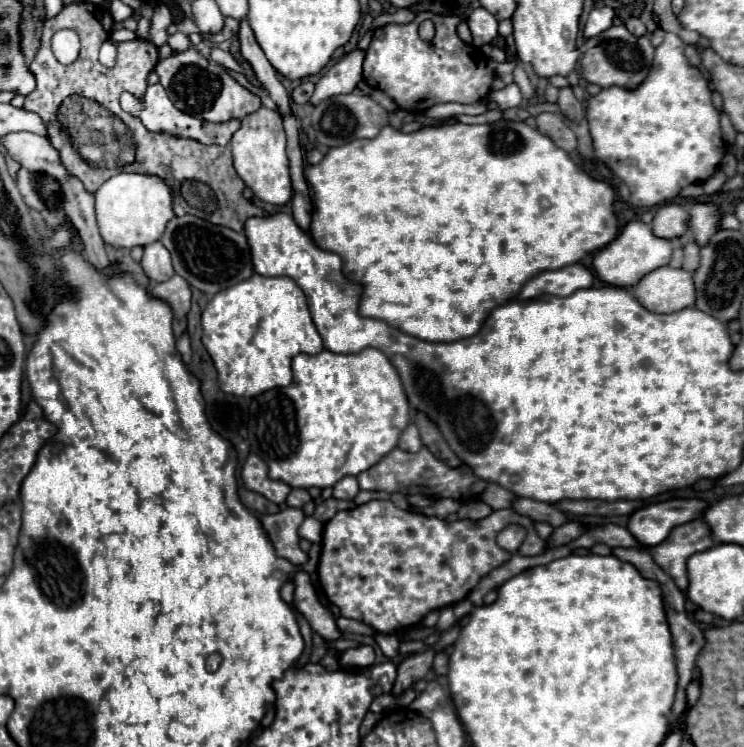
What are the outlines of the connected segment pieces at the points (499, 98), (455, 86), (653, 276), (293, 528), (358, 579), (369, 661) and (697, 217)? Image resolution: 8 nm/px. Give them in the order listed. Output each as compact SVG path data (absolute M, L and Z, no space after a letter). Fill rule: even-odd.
M509 84L503 90L492 91L488 97L488 101L495 102L501 111L519 106L521 100L523 98L521 98L521 92L519 92L519 86L517 84Z
M421 12L409 24L387 24L383 28L377 28L363 60L363 80L371 88L383 90L401 110L407 112L413 110L413 104L417 112L443 102L471 104L483 100L491 90L495 70L487 56L483 60L483 54L479 50L459 40L459 22L459 16ZM423 20L433 20L435 24L433 42L423 42L417 34L417 28Z
M657 268L633 286L633 296L655 314L669 314L695 306L693 274L683 268Z
M285 508L279 514L261 516L263 528L267 530L277 556L289 560L295 566L303 566L309 556L299 548L299 526L305 520L299 508Z
M371 500L353 510L337 512L325 524L323 550L321 550L321 560L317 568L319 580L327 594L327 600L337 604L345 618L361 620L381 634L397 634L403 628L417 624L431 610L453 606L455 602L463 600L479 584L479 580L485 574L505 564L511 558L511 554L497 546L495 536L509 524L519 524L527 530L527 538L523 546L519 548L519 554L539 556L547 550L547 544L543 538L537 536L533 522L527 520L527 516L519 516L511 508L495 510L491 516L477 522L455 520L451 524L437 516L411 514L409 510L397 508L391 500Z
M363 644L359 648L349 648L349 650L343 652L341 662L343 662L341 666L359 666L359 668L373 666L373 662L375 662L375 650L373 650L373 646L367 646L367 644Z
M691 202L689 206L689 214L691 214L691 230L695 234L695 242L699 246L707 246L709 238L719 232L719 224L721 224L721 210L717 204L713 202Z

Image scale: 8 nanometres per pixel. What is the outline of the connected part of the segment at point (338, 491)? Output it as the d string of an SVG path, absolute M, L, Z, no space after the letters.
M345 476L333 488L333 496L341 498L341 500L353 500L357 496L357 492L359 492L359 486L357 486L357 478L355 476Z

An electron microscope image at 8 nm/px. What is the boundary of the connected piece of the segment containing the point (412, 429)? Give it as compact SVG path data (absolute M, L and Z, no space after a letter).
M409 424L409 426L403 430L397 448L405 450L405 452L419 452L421 446L423 446L423 444L421 444L421 438L419 438L419 430L417 430L417 426L415 426L415 424Z

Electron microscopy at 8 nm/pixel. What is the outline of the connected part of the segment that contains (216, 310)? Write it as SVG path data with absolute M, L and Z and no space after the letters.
M253 274L251 278L217 292L215 298L203 310L203 346L215 362L219 372L219 386L227 394L253 398L271 388L283 388L291 384L291 362L297 354L319 354L323 350L321 336L317 334L303 290L291 278L269 278Z

